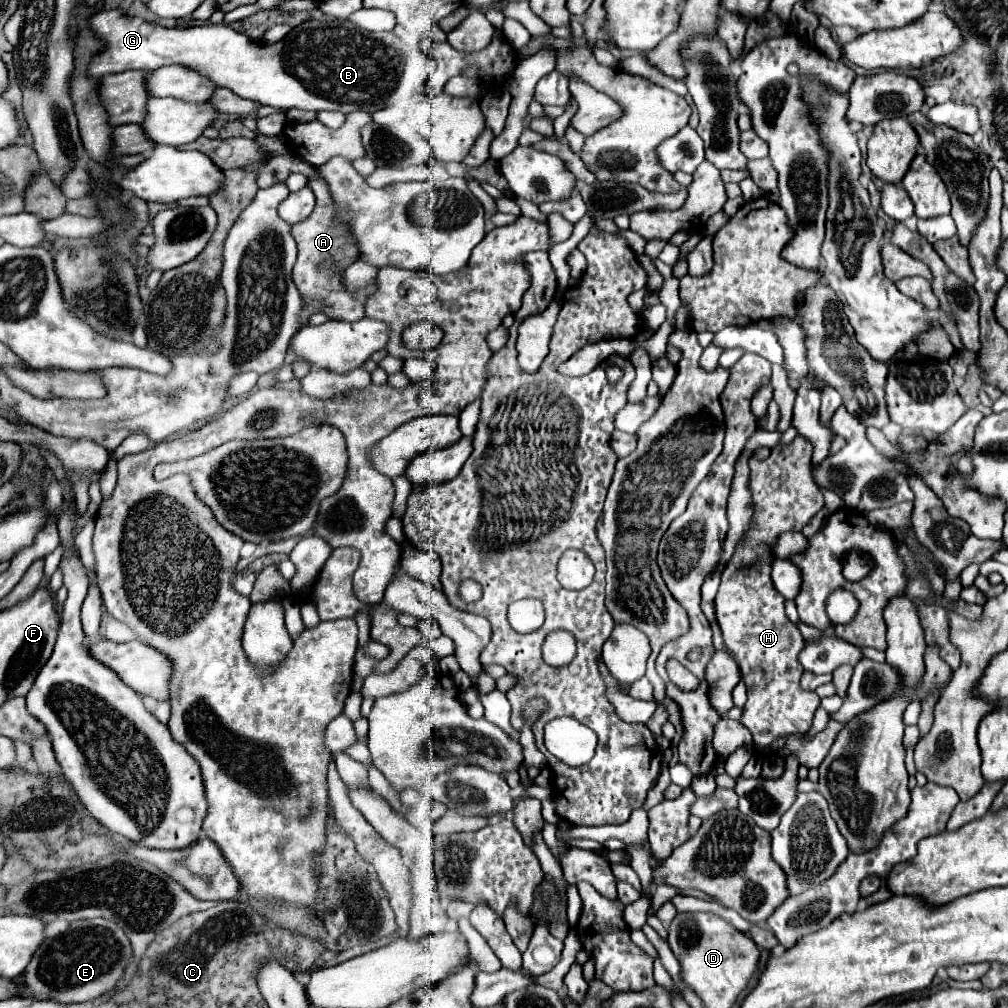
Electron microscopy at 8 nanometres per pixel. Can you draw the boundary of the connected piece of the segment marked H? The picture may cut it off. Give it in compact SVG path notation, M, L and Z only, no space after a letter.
M796 437L788 445L776 445L770 449L770 457L758 461L756 457L750 459L750 491L754 499L754 519L752 529L738 545L734 557L722 571L722 583L716 595L716 619L722 629L724 645L734 655L742 681L748 687L748 701L742 709L740 723L750 729L754 735L754 743L772 743L778 737L790 733L804 733L812 727L812 717L820 705L820 697L814 691L804 691L800 687L800 675L804 669L798 663L798 653L804 647L804 639L798 627L786 617L784 613L784 597L774 589L770 571L772 571L772 545L784 531L800 531L808 521L824 507L822 491L818 491L816 483L812 481L812 445L804 437Z

